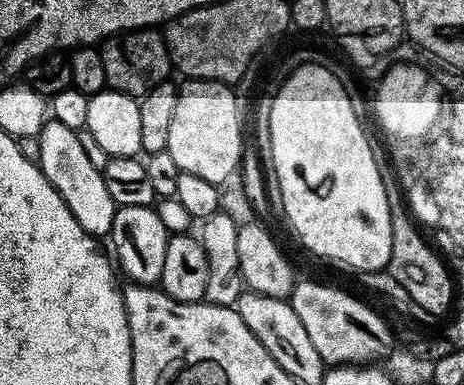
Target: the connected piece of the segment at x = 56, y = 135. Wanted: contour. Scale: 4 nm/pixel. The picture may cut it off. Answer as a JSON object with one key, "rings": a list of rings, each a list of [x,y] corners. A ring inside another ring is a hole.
{"rings":[[[49,119],[41,127],[37,138],[39,156],[37,164],[45,179],[53,183],[57,195],[65,199],[69,211],[73,211],[73,219],[85,227],[91,237],[103,239],[108,236],[113,227],[113,215],[117,208],[113,195],[109,195],[105,187],[105,179],[101,170],[93,167],[89,155],[85,155],[85,147],[81,147],[81,139],[76,130],[65,127],[65,123]]]}

